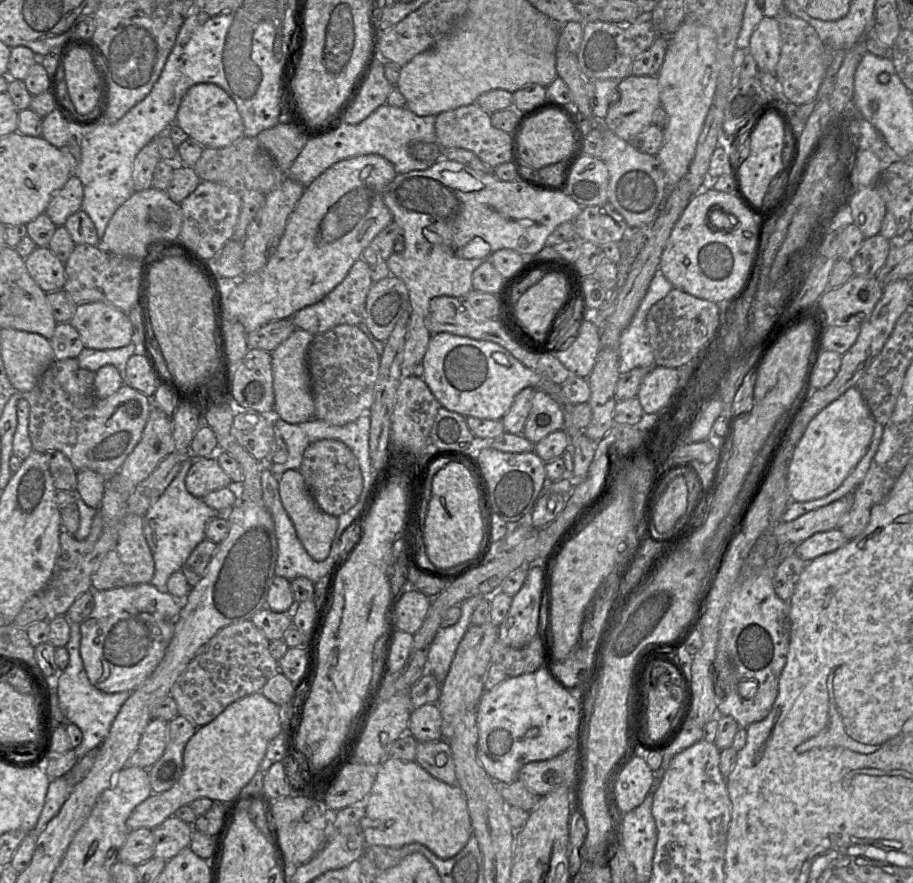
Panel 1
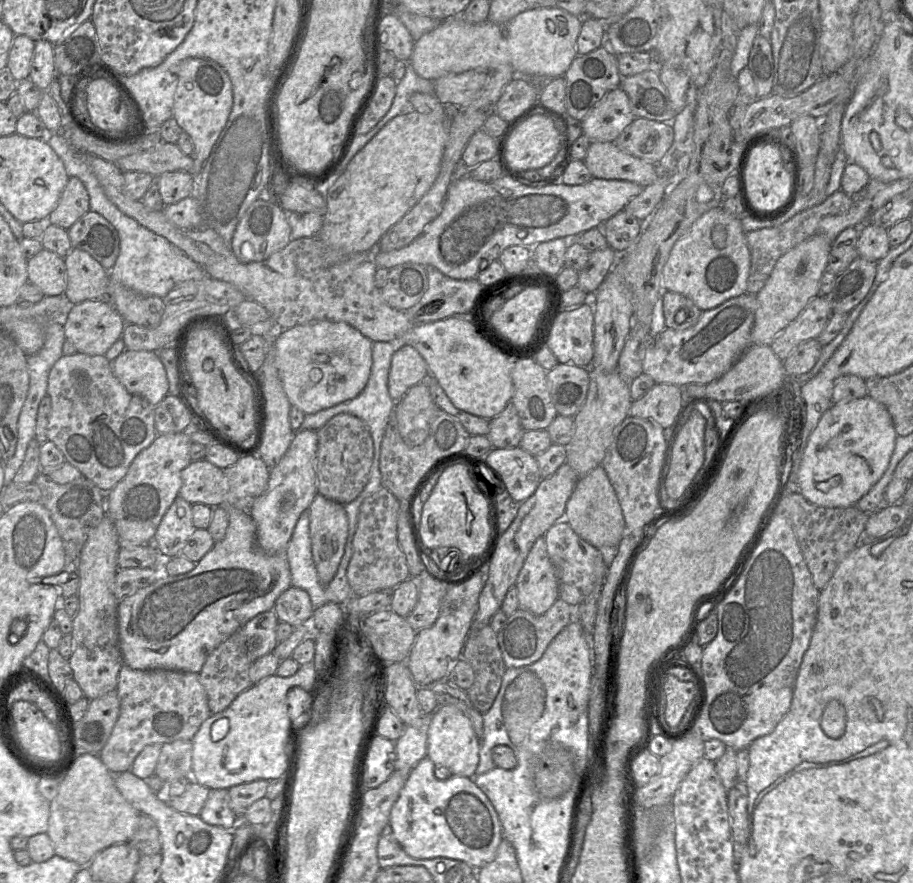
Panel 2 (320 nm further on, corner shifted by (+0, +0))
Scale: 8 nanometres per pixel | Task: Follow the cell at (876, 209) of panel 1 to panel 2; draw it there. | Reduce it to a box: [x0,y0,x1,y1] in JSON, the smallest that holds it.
[857,222,890,263]

